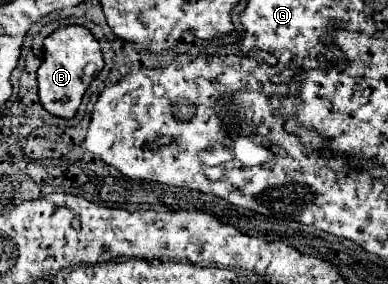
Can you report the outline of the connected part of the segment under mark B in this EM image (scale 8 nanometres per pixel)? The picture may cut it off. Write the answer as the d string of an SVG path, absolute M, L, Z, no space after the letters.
M84 26L58 28L44 40L44 58L38 68L38 96L50 114L60 118L72 118L76 114L82 96L92 82L92 76L84 74L84 68L90 62L94 62L98 68L104 66L100 44Z

